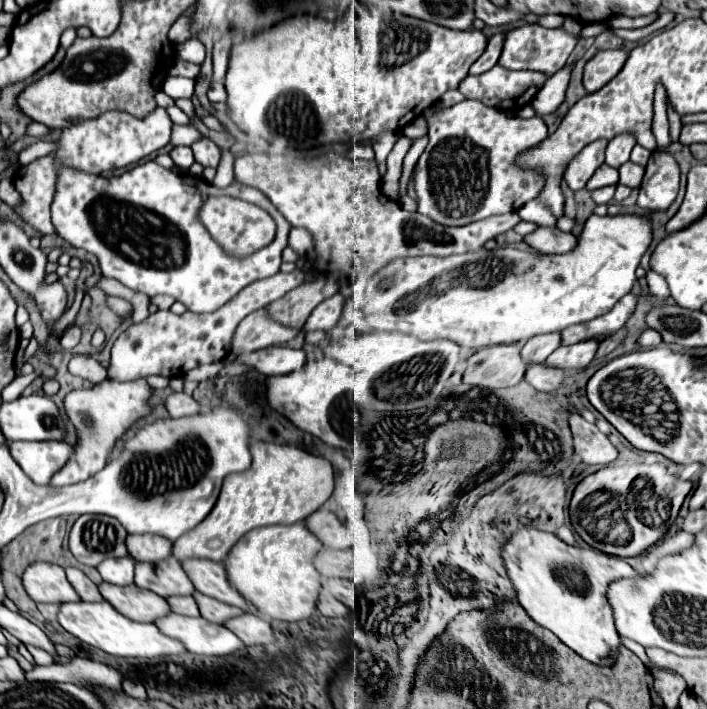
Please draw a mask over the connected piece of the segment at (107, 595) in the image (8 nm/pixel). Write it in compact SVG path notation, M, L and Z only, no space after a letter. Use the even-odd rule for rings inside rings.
M102 582L98 588L106 602L110 602L122 616L134 622L154 622L156 618L166 616L170 612L168 602L162 596L156 596L154 592L144 592L134 584L114 586Z

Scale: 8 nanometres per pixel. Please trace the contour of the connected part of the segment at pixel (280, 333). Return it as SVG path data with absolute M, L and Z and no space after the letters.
M256 310L250 316L246 316L244 322L236 328L232 336L232 354L254 352L266 346L276 346L276 344L288 342L285 339L293 339L298 332L299 330L270 320L266 310Z

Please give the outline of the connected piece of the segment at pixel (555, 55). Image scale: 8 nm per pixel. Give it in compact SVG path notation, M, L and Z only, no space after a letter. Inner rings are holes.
M566 18L564 26L556 28L556 30L544 28L540 24L526 24L526 26L514 28L510 32L506 32L506 44L504 44L498 64L508 70L538 70L550 78L566 64L570 52L574 50L576 42L578 42L580 28L582 26L578 22L574 22L572 18Z

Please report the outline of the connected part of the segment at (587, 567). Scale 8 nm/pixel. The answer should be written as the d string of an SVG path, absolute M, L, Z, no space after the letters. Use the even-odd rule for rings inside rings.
M536 528L516 530L502 546L506 574L516 592L518 604L542 628L554 632L568 648L588 662L608 666L620 646L612 624L612 608L606 602L606 588L622 576L636 576L636 570L622 558L608 556L594 548L578 548L562 542L550 532Z

